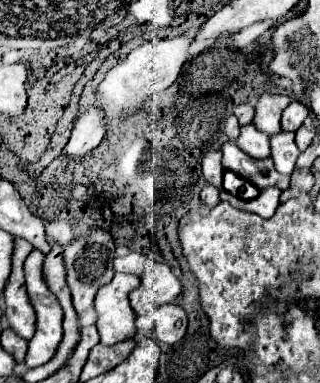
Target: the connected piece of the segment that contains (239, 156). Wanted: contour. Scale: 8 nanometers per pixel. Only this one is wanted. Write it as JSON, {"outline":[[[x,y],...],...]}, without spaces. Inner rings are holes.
{"outline":[[[226,141],[222,145],[222,165],[228,171],[234,171],[236,175],[244,177],[246,181],[254,183],[258,189],[266,187],[278,187],[286,191],[290,187],[290,177],[280,175],[272,163],[272,159],[254,159],[248,153],[244,153],[234,141]]]}

